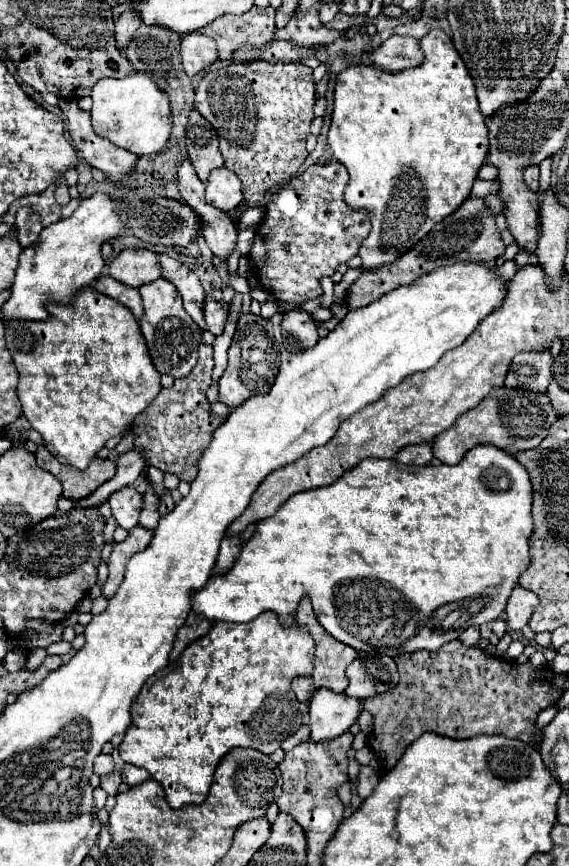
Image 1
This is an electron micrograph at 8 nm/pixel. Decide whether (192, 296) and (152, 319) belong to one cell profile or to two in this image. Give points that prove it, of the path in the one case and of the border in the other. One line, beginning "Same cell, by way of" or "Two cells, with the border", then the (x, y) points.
Two cells, with the border (161, 277), (166, 278), (175, 286), (182, 298), (187, 314), (191, 316), (202, 331)

